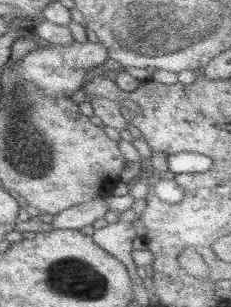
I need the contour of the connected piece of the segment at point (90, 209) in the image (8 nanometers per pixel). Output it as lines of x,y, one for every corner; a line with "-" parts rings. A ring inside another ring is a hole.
96,198
85,204
77,204
54,215
50,224
55,229
78,230
102,218
108,211
104,198

